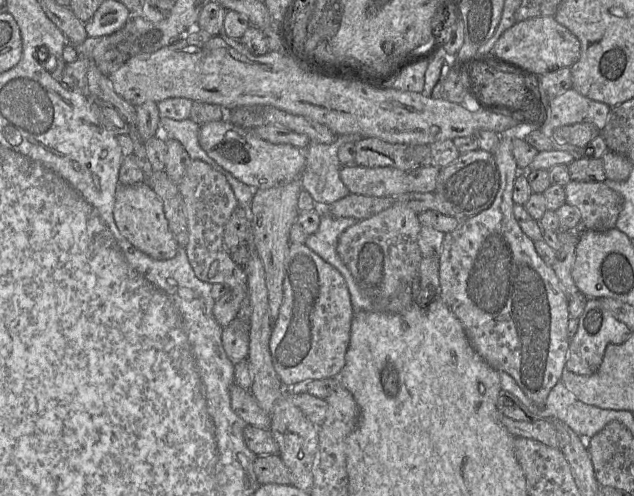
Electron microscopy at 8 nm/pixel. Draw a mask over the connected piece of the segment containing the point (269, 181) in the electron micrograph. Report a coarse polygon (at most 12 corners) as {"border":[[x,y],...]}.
{"border":[[226,119],[200,125],[199,144],[252,189],[287,184],[304,151]]}

